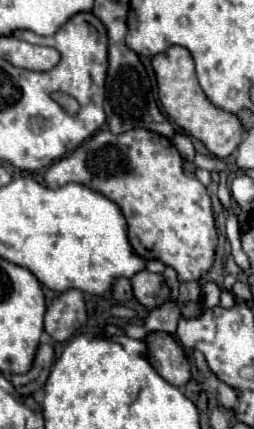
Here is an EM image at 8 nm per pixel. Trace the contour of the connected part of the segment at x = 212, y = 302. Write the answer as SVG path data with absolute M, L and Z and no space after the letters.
M207 282L207 284L203 286L203 296L201 296L203 306L205 306L205 308L217 306L217 304L219 304L219 294L221 294L221 288L219 288L215 282Z

